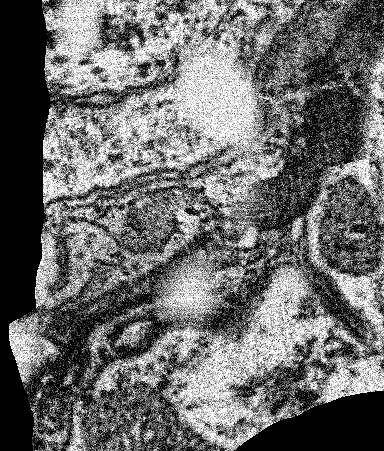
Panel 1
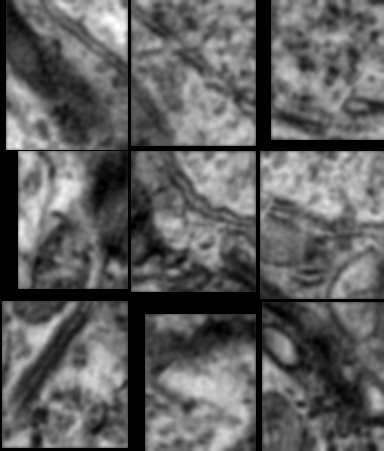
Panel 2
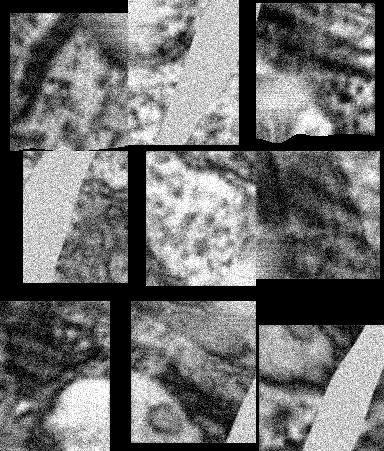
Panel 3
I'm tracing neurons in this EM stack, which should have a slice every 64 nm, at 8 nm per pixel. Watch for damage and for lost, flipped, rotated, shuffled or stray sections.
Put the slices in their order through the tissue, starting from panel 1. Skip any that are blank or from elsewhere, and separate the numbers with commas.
1, 2, 3

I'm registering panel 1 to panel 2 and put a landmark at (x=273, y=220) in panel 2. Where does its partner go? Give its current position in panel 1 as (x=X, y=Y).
(x=171, y=194)

